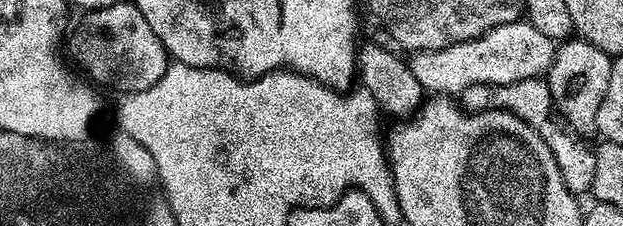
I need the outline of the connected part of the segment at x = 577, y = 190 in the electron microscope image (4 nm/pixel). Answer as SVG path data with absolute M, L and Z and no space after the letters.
M527 78L519 82L511 82L510 84L472 84L467 86L467 90L463 90L459 97L459 103L462 108L470 112L480 112L488 107L502 108L505 112L514 112L519 118L523 118L534 128L538 134L543 138L543 142L547 146L551 146L551 154L555 154L557 165L561 168L563 174L563 182L565 187L571 189L574 194L588 193L593 186L593 179L595 178L595 151L592 147L588 148L581 140L576 140L559 121L553 117L553 102L555 106L555 96L549 93L549 88L545 85L546 81L541 78Z

